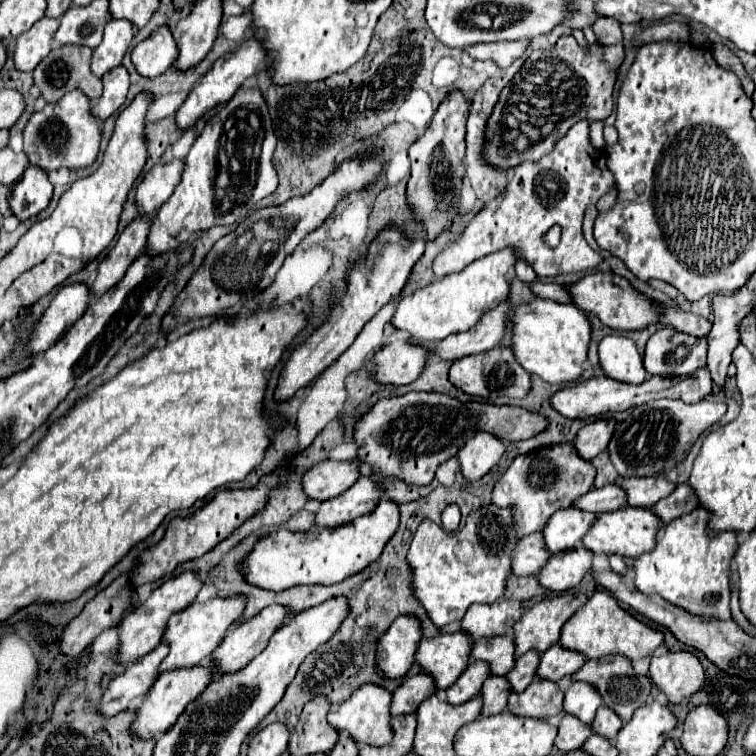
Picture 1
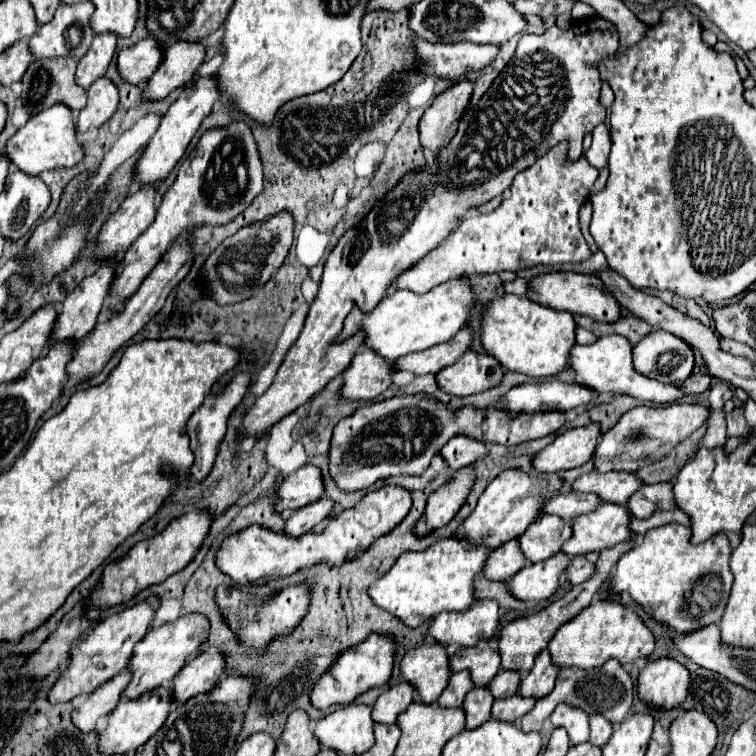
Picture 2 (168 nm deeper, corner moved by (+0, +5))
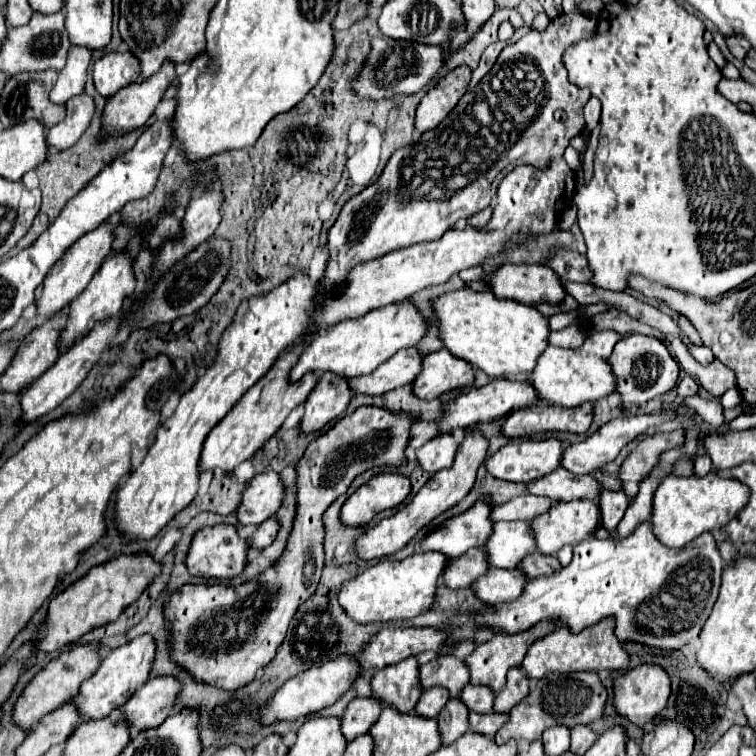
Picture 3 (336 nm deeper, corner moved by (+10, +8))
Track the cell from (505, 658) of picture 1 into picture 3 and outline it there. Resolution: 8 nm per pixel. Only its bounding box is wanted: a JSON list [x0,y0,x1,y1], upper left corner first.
[421,655,469,697]

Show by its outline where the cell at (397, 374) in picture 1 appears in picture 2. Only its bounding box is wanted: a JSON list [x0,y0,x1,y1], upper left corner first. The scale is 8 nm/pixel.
[341,350,395,402]

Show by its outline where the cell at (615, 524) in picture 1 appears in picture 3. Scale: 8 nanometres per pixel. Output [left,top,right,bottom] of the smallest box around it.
[531,501,601,555]

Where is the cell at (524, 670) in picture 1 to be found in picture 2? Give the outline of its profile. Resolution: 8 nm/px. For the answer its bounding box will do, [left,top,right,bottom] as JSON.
[487,670,521,698]

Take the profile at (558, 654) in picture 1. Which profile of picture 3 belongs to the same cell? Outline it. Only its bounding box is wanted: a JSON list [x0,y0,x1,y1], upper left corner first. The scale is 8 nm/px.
[495,667,529,713]

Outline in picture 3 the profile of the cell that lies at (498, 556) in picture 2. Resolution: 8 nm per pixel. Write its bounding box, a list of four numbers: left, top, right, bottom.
[443,547,489,589]

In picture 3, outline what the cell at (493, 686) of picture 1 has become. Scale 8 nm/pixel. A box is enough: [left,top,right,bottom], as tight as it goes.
[437,697,471,745]

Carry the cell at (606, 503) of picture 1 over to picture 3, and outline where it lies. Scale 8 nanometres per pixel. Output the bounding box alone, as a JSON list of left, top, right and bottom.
[491,495,555,521]

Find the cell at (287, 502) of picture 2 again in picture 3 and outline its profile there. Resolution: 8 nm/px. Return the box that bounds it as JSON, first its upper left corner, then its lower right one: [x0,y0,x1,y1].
[237,471,285,525]

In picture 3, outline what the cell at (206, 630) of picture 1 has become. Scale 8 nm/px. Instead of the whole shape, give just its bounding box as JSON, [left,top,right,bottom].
[75,633,157,719]

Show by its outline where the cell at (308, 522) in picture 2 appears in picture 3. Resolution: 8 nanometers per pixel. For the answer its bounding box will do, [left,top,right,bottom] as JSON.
[249,517,279,549]

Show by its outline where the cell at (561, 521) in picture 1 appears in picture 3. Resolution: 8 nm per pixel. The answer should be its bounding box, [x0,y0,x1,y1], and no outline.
[487,521,537,569]

